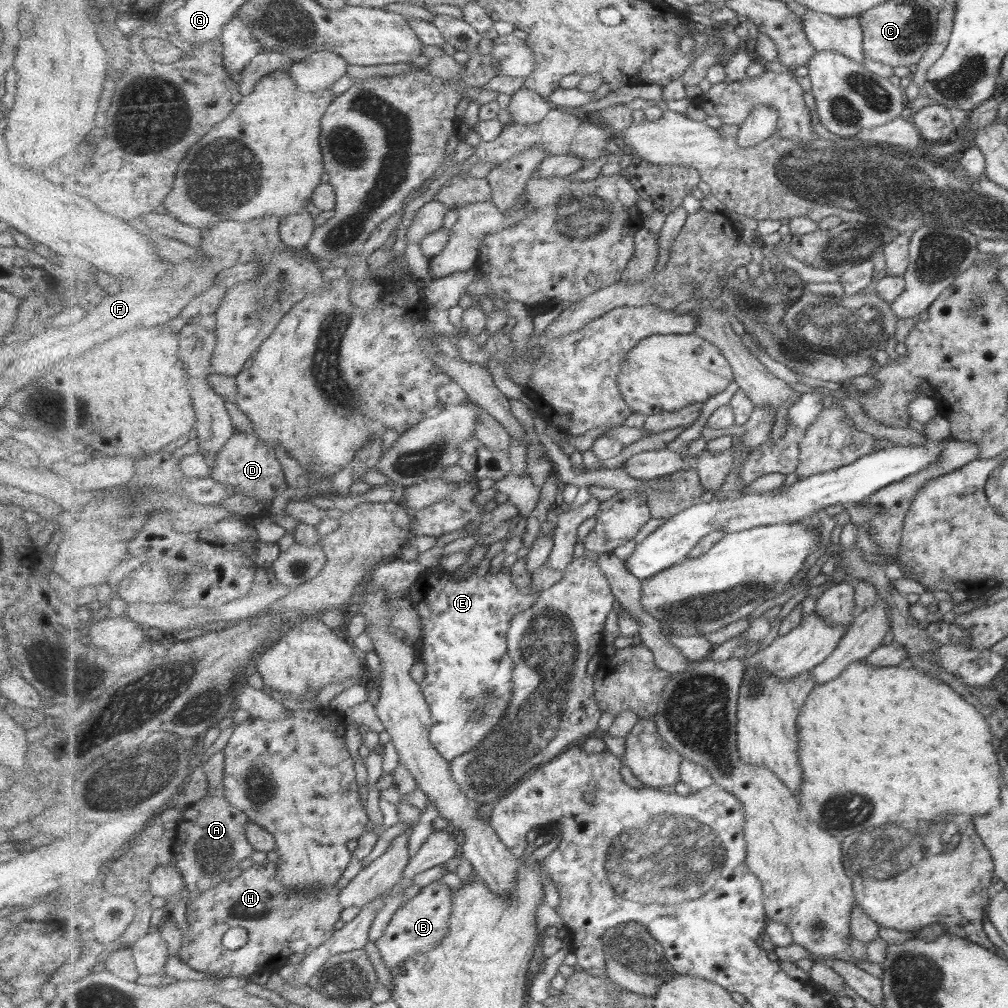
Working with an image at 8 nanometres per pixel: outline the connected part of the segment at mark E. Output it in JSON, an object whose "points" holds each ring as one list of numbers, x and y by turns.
{"points":[[504,565,501,566,497,573,487,572,483,576,476,574,475,571,476,568,469,578,463,581,457,581,452,575,453,572,447,575,441,568,436,567,431,573,426,571,424,576,419,580,419,585,413,584,405,596,405,598,411,600,416,611,419,613,421,628,423,629,422,638,416,648,418,650,418,659,425,667,426,674,420,684,420,690,424,692,425,699,428,700,429,709,432,710,433,719,436,720,436,725,432,728,430,739,436,746,436,749,440,750,441,756,449,761,455,760,462,754,468,753,471,749,477,748,481,742,485,742,485,738,489,738,489,734,493,734,497,726,501,724,501,720,507,716,508,709,511,708,511,702,513,702,513,690,515,690,515,683,513,683,515,663,513,663,513,659,509,657,507,633,512,628,512,620,516,614,532,608,532,606,536,604,537,597,540,596,541,592,537,587,532,587,531,584,529,585,529,590,525,589,521,591,517,589,517,586,513,584,513,578,511,578,509,568,506,568]]}

